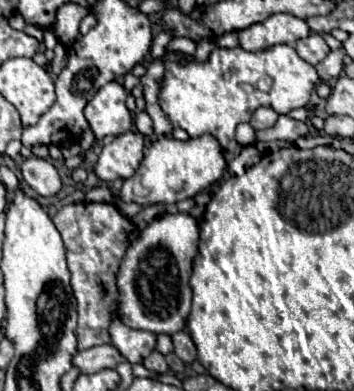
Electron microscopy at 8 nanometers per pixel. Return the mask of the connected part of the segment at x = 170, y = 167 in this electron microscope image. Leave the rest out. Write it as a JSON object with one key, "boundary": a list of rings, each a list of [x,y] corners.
{"boundary":[[[206,133],[202,137],[194,137],[188,141],[162,137],[148,147],[136,175],[124,181],[118,197],[120,201],[126,203],[134,201],[140,205],[152,205],[152,203],[174,205],[182,199],[190,199],[200,191],[212,187],[216,181],[220,181],[222,169],[226,169],[222,147],[212,135]]]}

